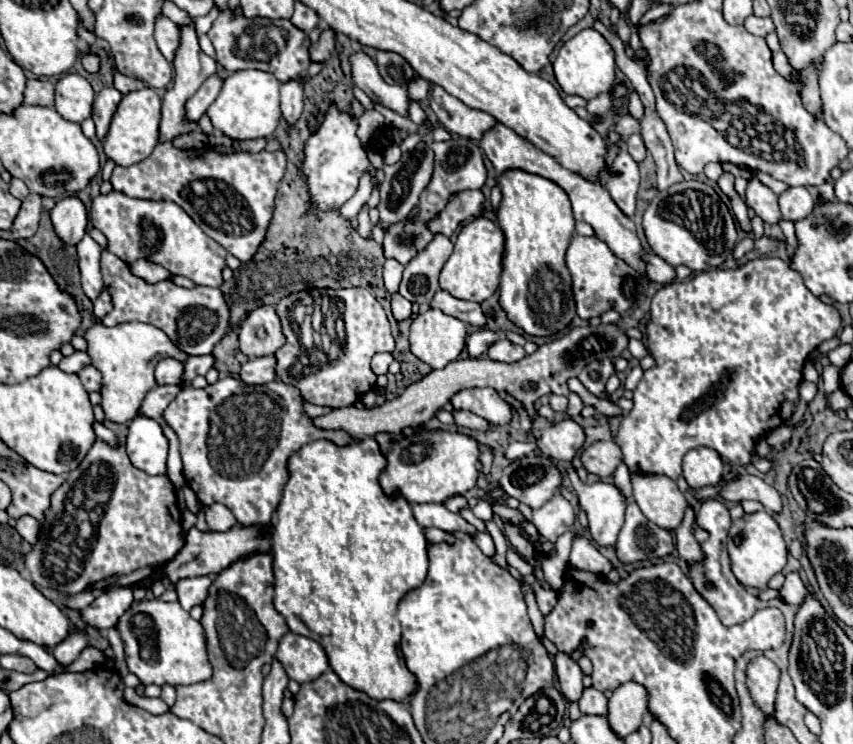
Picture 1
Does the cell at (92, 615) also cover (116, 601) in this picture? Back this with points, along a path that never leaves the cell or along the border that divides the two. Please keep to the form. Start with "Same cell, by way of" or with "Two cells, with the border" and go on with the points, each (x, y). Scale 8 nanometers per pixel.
Same cell, by way of (105, 609)

